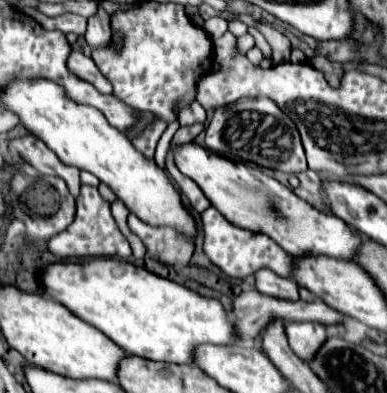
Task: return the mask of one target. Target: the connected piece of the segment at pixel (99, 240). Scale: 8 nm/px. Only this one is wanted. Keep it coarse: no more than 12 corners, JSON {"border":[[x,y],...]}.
{"border":[[82,184],[76,218],[48,252],[130,260],[110,202]]}

